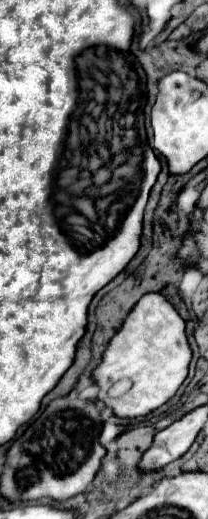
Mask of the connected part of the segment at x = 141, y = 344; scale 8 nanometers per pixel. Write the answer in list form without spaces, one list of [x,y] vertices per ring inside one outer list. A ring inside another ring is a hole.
[[[145,294],[135,308],[129,312],[129,316],[125,318],[121,330],[111,338],[109,346],[103,352],[103,358],[99,362],[99,366],[93,370],[91,378],[93,382],[99,386],[97,392],[97,400],[101,400],[107,408],[113,410],[113,414],[117,418],[137,418],[137,416],[145,416],[149,412],[153,412],[155,408],[163,406],[183,384],[183,380],[187,378],[187,368],[191,362],[191,348],[187,344],[187,336],[185,336],[185,322],[183,318],[177,314],[177,310],[161,296],[161,294]],[[129,378],[133,382],[133,386],[119,398],[109,398],[107,390],[111,388],[113,382]]]

